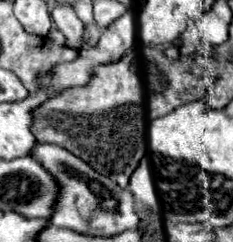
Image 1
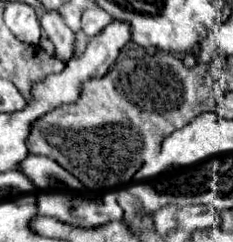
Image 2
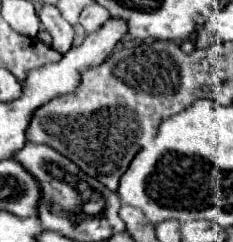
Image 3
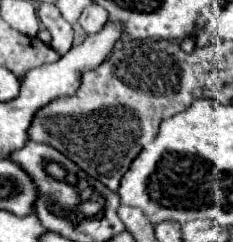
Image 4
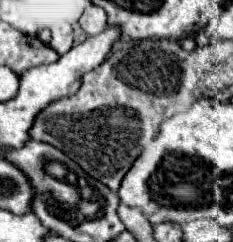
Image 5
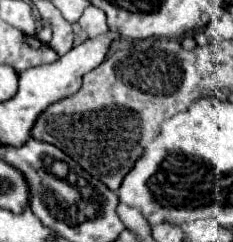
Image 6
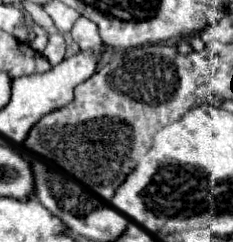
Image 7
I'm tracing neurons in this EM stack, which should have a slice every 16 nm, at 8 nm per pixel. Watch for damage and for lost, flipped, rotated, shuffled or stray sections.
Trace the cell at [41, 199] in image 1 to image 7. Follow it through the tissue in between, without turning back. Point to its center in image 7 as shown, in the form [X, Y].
[1, 174]

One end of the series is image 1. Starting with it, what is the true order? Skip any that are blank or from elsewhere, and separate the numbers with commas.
1, 2, 3, 4, 5, 6, 7

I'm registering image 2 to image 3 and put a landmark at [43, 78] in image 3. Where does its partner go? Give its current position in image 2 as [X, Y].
[45, 89]

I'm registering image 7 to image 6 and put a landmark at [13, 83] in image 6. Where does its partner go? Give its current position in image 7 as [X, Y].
[7, 92]

